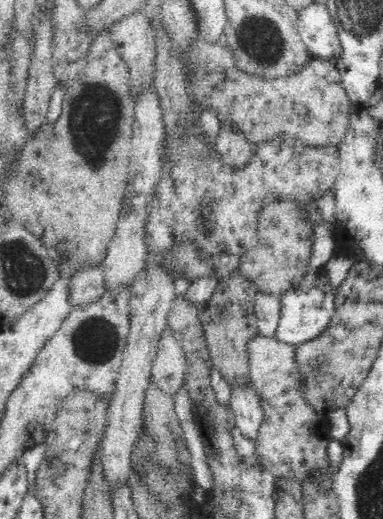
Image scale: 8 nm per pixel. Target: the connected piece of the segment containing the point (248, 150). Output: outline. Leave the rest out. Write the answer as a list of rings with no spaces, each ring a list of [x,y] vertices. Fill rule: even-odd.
[[[225,123],[220,125],[215,149],[221,161],[229,167],[242,167],[252,155],[255,146],[239,129]]]

